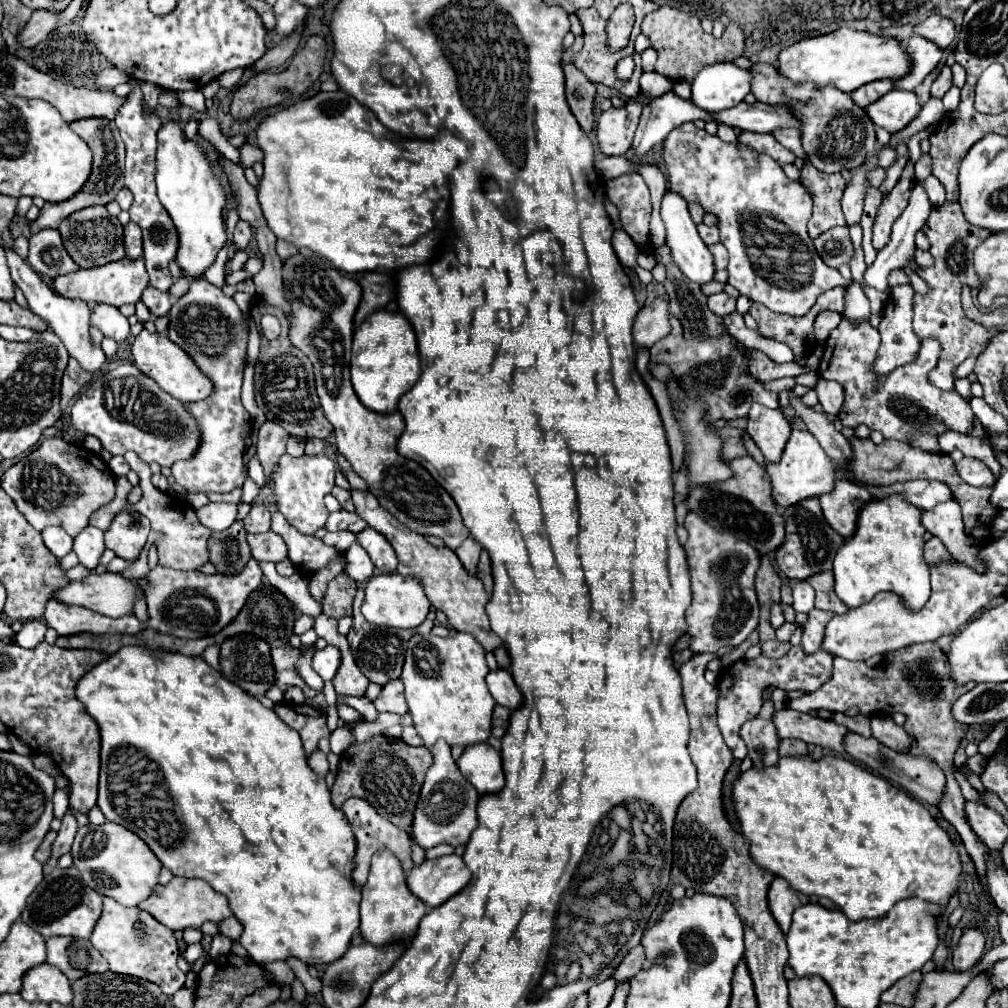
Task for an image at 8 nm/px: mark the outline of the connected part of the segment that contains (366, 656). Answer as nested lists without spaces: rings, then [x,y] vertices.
[[[355,603],[353,605],[353,627],[351,627],[351,633],[347,635],[347,641],[351,645],[355,663],[361,669],[361,673],[369,681],[383,687],[391,679],[401,677],[401,667],[403,667],[403,657],[405,657],[403,653],[405,653],[407,641],[413,633],[415,633],[415,629],[403,631],[403,629],[383,629],[383,627],[377,627],[377,625],[369,625],[365,621],[365,617],[361,615],[361,603]]]

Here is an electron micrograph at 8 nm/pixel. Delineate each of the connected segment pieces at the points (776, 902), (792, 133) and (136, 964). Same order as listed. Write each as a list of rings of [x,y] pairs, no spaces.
[[[777,877],[771,883],[771,887],[769,887],[769,907],[771,907],[771,913],[777,919],[779,927],[783,929],[783,933],[789,931],[791,915],[801,905],[803,905],[803,895],[799,891],[795,891],[785,879]]]
[[[781,127],[781,129],[775,129],[773,131],[773,137],[789,151],[793,151],[799,159],[805,159],[805,153],[803,153],[803,147],[801,147],[801,137],[799,137],[799,129],[793,129],[793,127]]]
[[[105,897],[103,913],[91,935],[91,943],[109,961],[113,973],[157,983],[165,995],[175,995],[185,985],[185,973],[175,965],[179,949],[173,931],[161,925],[157,919],[149,917],[149,913],[141,911],[139,907],[125,907]]]

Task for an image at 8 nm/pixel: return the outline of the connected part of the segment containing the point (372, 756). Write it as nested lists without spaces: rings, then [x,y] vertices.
[[[377,735],[365,743],[351,743],[351,747],[341,755],[337,779],[331,787],[333,805],[341,807],[341,803],[349,797],[365,799],[381,813],[381,817],[389,819],[399,829],[411,833],[415,805],[421,793],[425,773],[431,763],[433,757],[427,747],[411,747],[401,741],[391,745],[391,739],[383,735]]]

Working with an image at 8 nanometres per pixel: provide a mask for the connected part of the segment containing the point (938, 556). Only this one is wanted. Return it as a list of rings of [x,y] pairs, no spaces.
[[[927,541],[925,543],[925,561],[929,565],[939,565],[941,561],[955,561],[955,559],[953,555],[949,555],[949,551],[945,549],[941,541]]]

